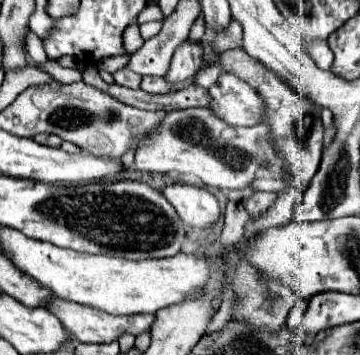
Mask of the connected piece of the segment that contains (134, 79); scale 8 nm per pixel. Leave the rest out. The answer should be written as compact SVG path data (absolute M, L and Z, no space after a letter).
M122 68L122 70L114 72L114 80L116 80L116 84L126 86L126 88L138 88L142 76L140 74L134 74L134 72L126 70L126 68Z

